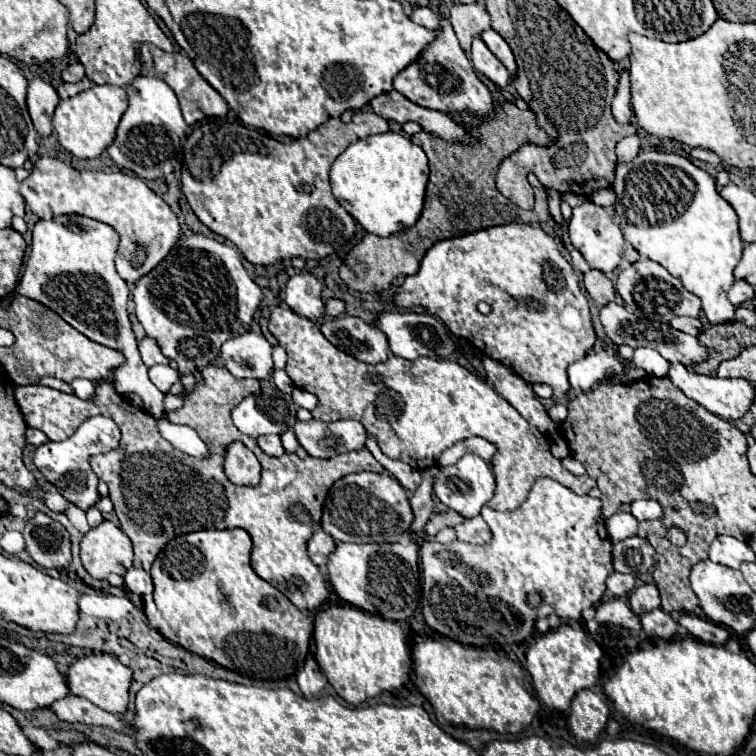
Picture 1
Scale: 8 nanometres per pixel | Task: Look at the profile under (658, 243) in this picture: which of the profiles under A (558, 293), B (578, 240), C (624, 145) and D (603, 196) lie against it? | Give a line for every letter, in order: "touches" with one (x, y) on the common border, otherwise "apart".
A: apart
B: touches (619, 227)
C: touches (631, 160)
D: touches (616, 196)

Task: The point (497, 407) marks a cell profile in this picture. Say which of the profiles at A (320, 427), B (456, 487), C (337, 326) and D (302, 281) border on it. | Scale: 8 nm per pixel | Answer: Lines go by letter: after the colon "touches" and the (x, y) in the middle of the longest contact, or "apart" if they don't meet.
A: touches (344, 418)
B: touches (494, 480)
C: touches (346, 352)
D: touches (296, 312)

